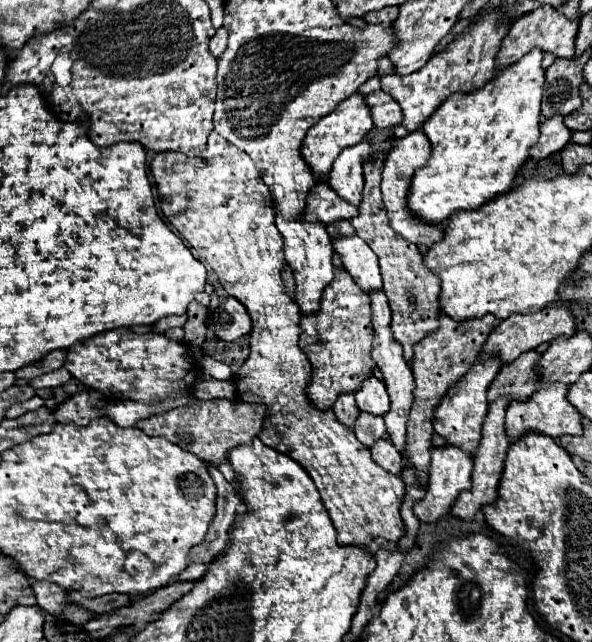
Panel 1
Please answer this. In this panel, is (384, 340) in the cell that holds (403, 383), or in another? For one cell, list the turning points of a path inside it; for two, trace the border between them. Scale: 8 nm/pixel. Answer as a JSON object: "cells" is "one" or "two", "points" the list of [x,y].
{"cells":"one","points":[[391,362]]}

